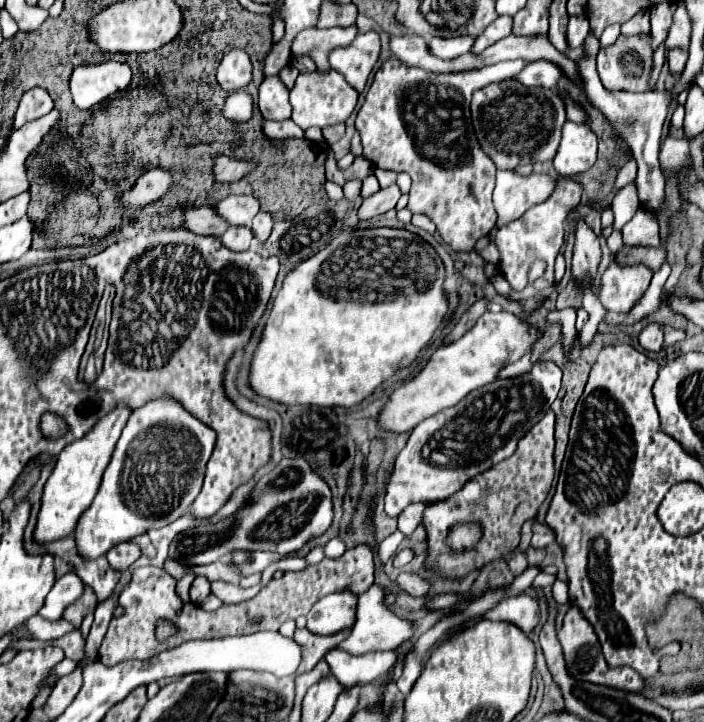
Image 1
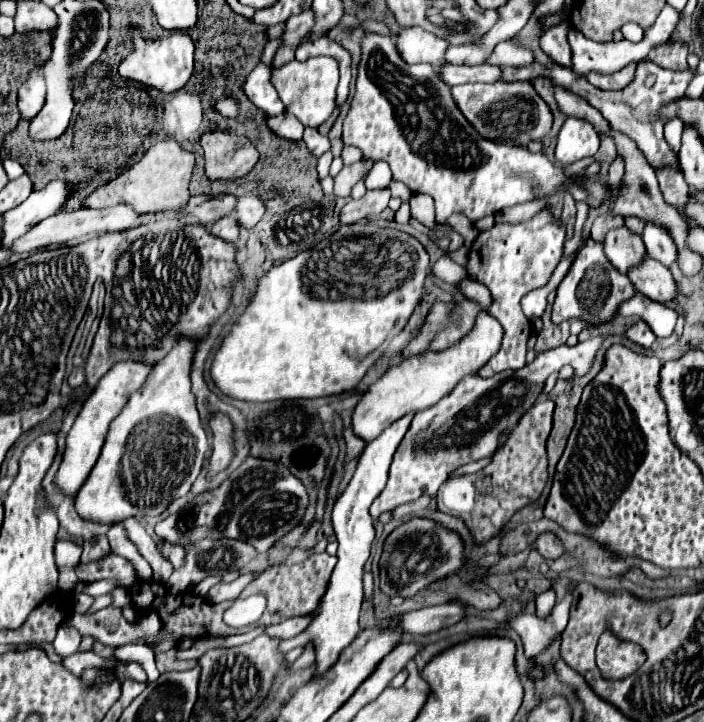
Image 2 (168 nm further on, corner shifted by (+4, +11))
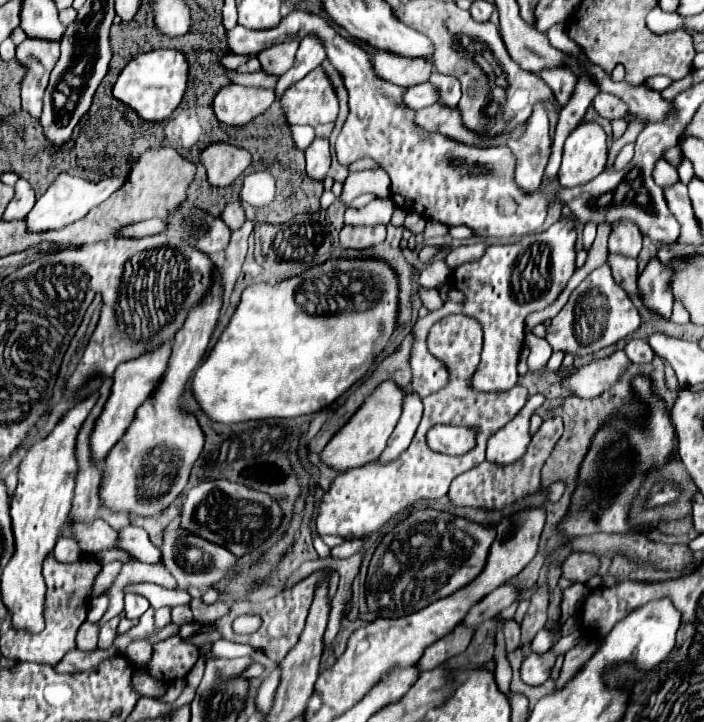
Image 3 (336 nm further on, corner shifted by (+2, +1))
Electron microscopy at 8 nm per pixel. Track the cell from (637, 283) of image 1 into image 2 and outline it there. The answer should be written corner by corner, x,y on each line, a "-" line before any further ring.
614,228
606,234
604,240
604,252
614,268
620,268
620,272
626,272
632,264
638,264
642,258
646,258
642,238
634,234
630,228

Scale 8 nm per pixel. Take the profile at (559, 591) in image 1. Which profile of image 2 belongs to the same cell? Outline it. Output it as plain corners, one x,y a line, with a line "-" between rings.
552,588
542,592
542,594
538,594
536,596
536,616
538,618
548,618
552,608
554,608
554,604
556,604
556,594
554,594

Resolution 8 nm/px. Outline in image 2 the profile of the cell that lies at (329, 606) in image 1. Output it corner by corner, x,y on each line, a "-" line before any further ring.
412,412
408,416
402,416
400,420
396,420
396,424
390,424
376,440
366,444
360,460
358,460
358,468
354,472
354,478
350,480
348,488
334,504
332,526
334,526
336,538
338,538
338,554
336,554
338,564
332,572
328,592
324,594
324,600
320,600
320,604
318,604
316,618
312,620
308,630
304,630
300,634
302,644
314,642
314,646
316,646
316,674
324,672
324,668
330,668
336,662
336,656
340,656
340,652
360,632
358,614
360,614
362,598
364,598
362,574
364,574
364,564
370,556
370,544
374,540
374,520
372,520
368,508
374,502
374,498
384,490
392,456
394,456
400,440
404,438
406,430
410,428
412,418
414,418

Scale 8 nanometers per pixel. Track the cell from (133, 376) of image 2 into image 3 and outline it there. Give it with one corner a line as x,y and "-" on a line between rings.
166,342
160,348
156,348
156,350
148,352
148,354
142,354
142,356
138,356
134,360
122,362
116,368
110,398
106,400
106,406
104,406
104,410
102,410
100,418
96,420
94,430
90,434
90,452
92,452
90,458
94,458
94,462
102,462
106,458
106,454
110,452
110,448
122,438
122,434
126,432
126,428
134,420
136,408
154,392
154,388
158,386
158,382
164,376
164,370
166,370
170,352
172,352
172,344

